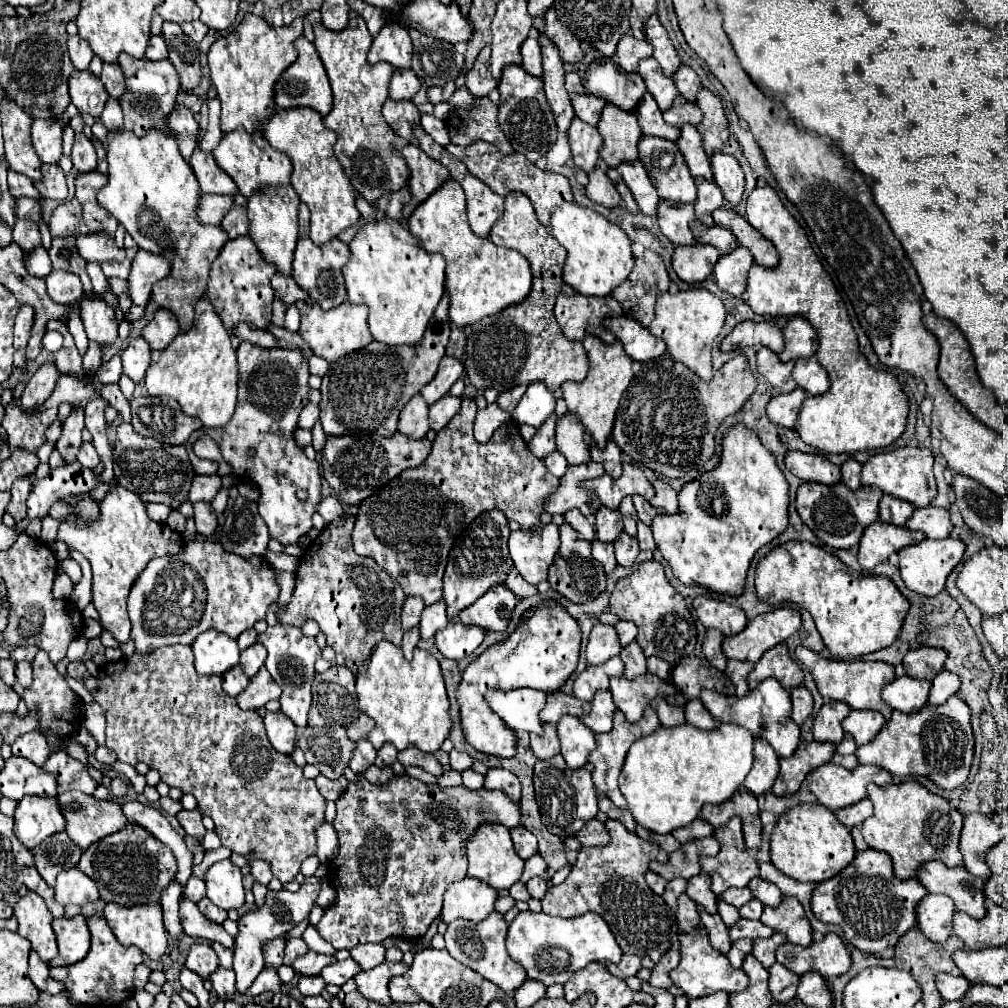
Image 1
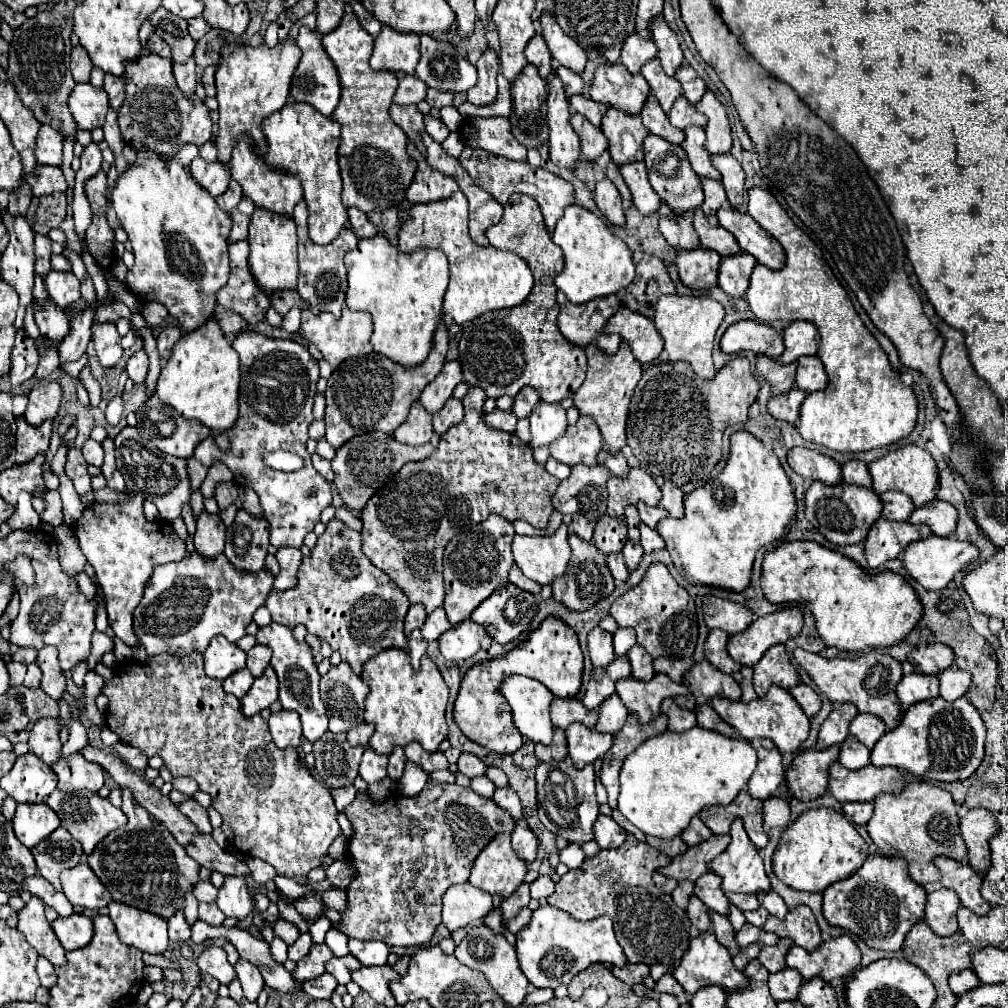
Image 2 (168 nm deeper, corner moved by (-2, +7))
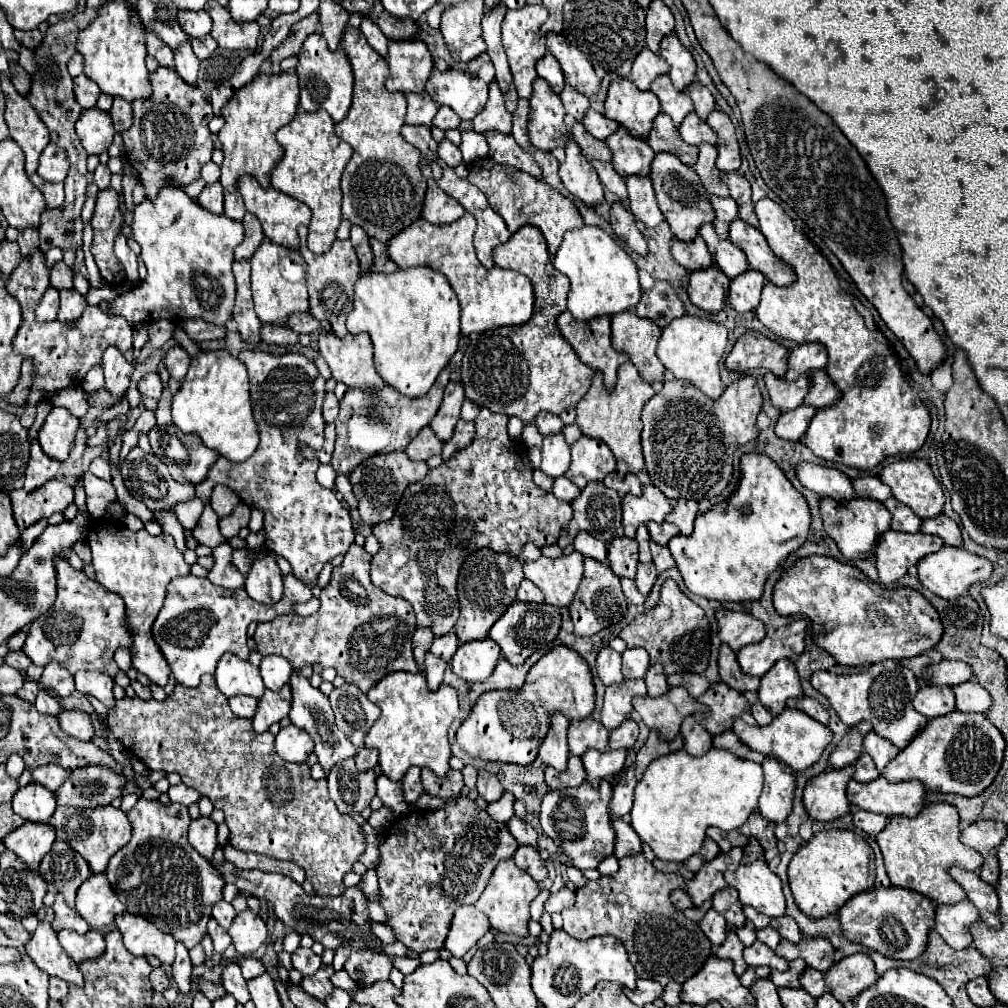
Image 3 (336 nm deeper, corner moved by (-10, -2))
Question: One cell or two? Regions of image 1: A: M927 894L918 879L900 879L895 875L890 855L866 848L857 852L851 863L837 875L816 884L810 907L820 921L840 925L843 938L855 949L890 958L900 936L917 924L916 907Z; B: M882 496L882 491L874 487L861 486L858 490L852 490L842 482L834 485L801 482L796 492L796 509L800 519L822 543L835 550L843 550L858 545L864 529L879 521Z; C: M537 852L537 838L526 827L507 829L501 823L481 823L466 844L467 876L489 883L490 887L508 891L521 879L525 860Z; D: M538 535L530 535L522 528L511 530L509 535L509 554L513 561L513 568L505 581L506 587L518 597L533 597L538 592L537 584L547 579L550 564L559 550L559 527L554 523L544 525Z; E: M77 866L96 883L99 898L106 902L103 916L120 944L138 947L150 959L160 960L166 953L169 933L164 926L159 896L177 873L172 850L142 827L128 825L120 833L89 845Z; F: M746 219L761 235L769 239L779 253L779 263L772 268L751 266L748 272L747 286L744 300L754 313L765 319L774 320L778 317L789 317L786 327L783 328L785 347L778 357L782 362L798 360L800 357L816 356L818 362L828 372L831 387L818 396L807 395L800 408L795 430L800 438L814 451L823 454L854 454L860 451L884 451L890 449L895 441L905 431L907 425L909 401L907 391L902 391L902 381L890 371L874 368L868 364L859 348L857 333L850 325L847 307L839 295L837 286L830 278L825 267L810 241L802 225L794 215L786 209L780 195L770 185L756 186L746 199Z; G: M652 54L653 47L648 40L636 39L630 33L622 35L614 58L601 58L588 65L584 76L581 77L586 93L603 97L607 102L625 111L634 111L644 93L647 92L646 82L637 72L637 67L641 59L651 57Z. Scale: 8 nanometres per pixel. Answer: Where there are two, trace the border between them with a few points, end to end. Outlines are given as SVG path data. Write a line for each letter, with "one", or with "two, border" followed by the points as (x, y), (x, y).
A: one
B: one
C: two, border (509, 830), (515, 851), (525, 859)
D: two, border (513, 568), (528, 582), (536, 585)
E: two, border (106, 902), (112, 901), (125, 906), (143, 902), (158, 902)
F: two, border (789, 317), (791, 315), (802, 316), (811, 325), (818, 341), (815, 355)
G: two, border (614, 58), (624, 70), (636, 72)

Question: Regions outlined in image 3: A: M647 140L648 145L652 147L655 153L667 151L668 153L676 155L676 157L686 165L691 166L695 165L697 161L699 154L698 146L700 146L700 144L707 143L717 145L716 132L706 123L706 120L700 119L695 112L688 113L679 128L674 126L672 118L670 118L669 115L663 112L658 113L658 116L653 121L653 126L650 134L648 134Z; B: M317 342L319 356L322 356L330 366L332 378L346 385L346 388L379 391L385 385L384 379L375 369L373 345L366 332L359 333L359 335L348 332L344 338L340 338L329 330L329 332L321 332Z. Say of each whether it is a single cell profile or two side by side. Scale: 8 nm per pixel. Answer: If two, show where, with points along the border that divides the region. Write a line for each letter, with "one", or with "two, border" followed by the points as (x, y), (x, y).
A: two, border (678, 128), (679, 135), (683, 140), (697, 146)
B: one

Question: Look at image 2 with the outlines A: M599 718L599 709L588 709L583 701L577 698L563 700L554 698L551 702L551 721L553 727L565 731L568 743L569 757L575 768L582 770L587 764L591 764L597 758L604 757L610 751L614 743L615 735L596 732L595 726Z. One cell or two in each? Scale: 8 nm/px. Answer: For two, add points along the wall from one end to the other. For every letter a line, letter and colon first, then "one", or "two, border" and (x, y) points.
A: two, border (594, 729), (585, 727), (579, 722), (574, 722), (566, 731)

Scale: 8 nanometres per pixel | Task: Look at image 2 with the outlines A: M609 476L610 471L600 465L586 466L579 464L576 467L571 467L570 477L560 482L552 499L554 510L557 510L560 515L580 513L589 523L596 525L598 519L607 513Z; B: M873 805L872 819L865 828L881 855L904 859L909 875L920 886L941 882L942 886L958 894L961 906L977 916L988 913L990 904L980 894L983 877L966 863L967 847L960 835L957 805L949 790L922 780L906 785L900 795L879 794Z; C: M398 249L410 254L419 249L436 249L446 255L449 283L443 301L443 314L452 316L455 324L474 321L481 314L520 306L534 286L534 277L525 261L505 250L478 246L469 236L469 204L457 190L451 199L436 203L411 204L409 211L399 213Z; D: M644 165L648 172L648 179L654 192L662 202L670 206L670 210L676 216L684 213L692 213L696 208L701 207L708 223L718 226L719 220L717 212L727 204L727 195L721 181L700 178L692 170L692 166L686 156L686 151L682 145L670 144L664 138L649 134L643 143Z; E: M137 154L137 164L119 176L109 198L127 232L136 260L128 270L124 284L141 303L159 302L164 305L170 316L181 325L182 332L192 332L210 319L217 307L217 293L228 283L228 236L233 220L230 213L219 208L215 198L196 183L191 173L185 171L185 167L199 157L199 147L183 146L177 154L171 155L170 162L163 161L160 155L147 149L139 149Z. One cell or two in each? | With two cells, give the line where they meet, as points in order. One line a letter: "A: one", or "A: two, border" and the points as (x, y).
A: one
B: two, border (965, 862), (944, 855), (938, 856), (933, 863), (940, 872), (940, 881)
C: one
D: two, border (701, 178), (703, 194), (701, 206)
E: one

